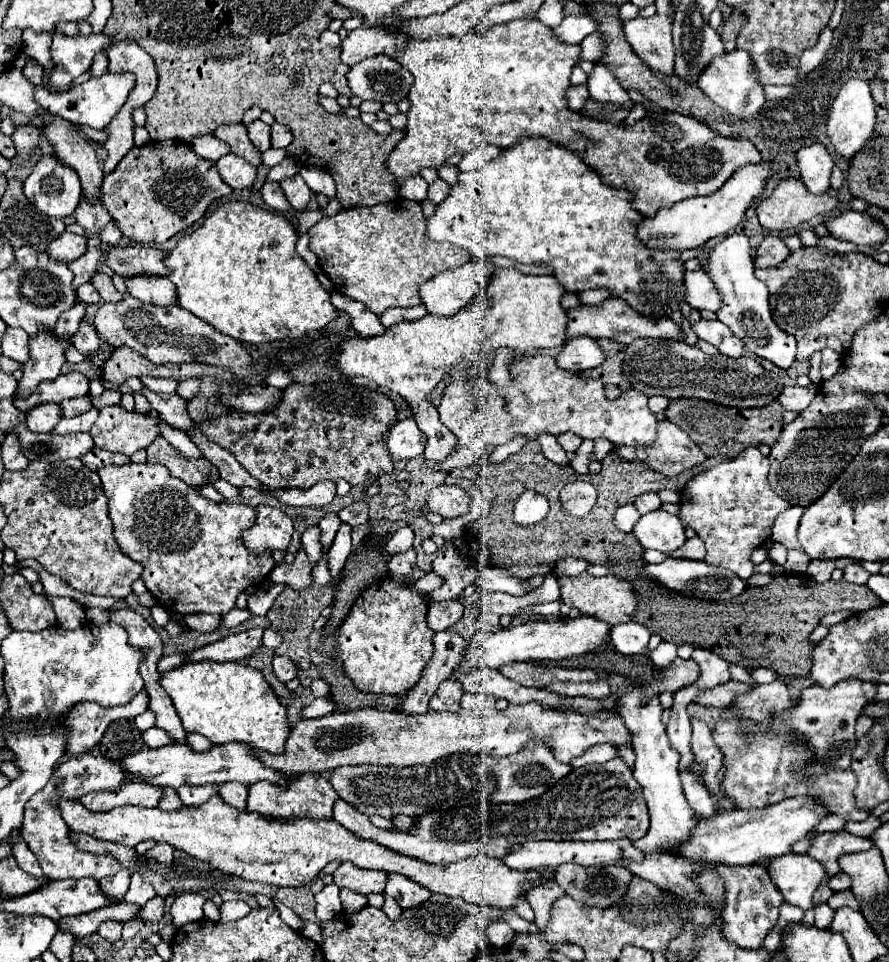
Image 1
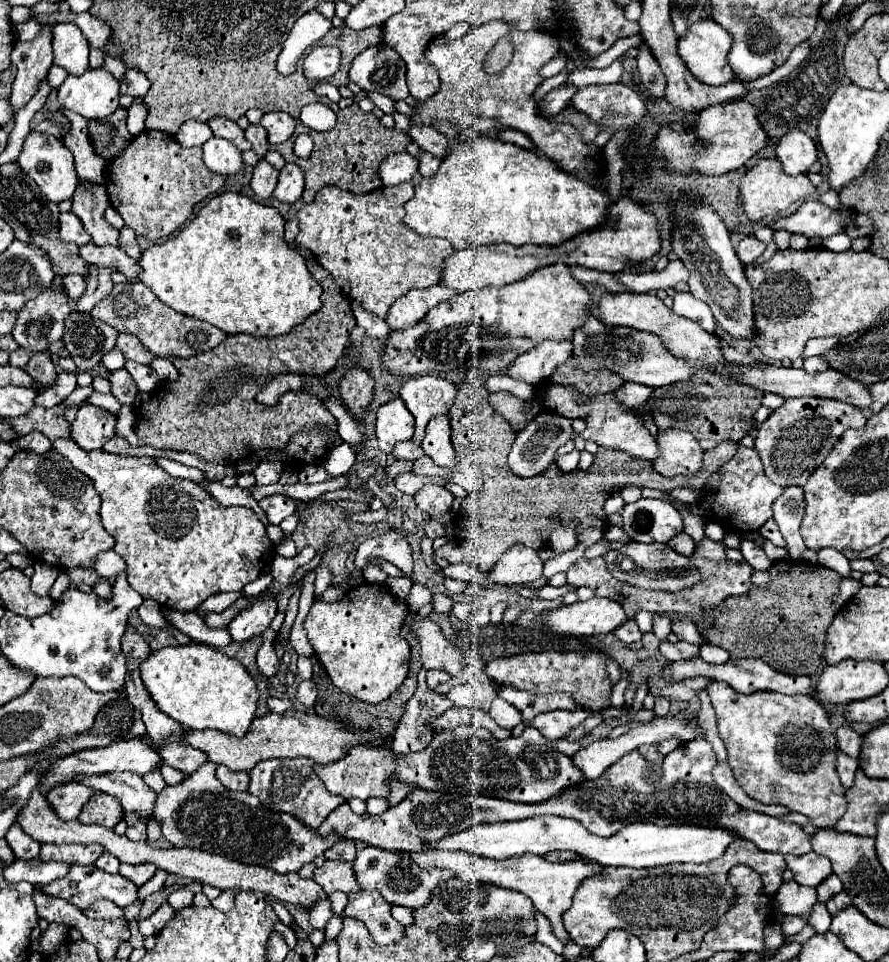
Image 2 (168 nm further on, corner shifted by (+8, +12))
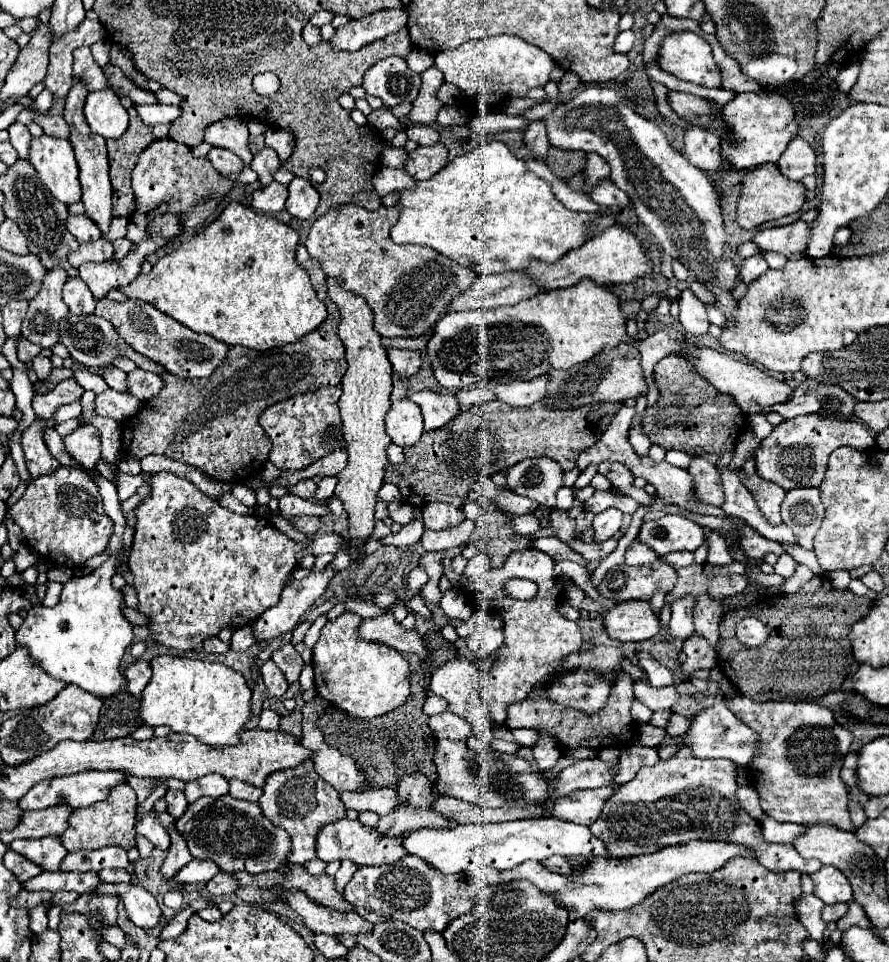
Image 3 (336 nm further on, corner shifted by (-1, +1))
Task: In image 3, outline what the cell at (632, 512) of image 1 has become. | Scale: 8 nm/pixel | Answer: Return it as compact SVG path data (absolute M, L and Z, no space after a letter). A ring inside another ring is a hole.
M609 508L597 514L593 520L593 542L601 544L611 536L615 536L621 528L621 518L623 518L623 512L617 508Z

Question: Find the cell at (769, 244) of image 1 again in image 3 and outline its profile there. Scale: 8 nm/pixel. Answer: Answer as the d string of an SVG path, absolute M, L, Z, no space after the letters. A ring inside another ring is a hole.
M755 254L755 256L751 256L751 258L747 258L747 260L741 262L741 266L739 266L739 278L741 278L741 282L751 284L753 280L757 280L767 270L769 270L769 266L767 266L763 254Z

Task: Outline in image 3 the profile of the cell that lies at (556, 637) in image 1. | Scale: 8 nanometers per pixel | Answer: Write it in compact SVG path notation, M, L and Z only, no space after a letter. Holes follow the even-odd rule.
M647 600L621 602L605 612L605 628L619 642L641 642L657 636L661 620Z

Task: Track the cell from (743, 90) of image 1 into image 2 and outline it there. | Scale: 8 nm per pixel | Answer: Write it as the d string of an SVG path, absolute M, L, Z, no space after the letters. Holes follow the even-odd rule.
M706 19L706 21L694 23L690 31L682 39L678 39L678 55L682 55L684 63L700 83L726 85L728 81L734 81L734 71L728 67L728 61L726 61L730 45L732 45L732 35L726 29L722 29L718 23Z

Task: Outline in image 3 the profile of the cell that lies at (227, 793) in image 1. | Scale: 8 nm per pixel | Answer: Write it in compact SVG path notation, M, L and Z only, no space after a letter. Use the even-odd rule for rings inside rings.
M229 780L229 794L233 798L239 798L239 800L247 800L247 802L257 802L259 796L261 796L261 788L253 786L253 784L245 784L245 782L239 782L239 780Z

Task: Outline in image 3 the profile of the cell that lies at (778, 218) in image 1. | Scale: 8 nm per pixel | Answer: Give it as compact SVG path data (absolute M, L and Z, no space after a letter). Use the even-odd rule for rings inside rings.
M761 164L751 172L747 172L741 182L741 196L737 200L737 224L741 228L757 228L763 222L769 222L793 212L801 212L805 204L803 194L805 194L805 186L801 182L791 182L789 178L785 178L779 172L777 164Z

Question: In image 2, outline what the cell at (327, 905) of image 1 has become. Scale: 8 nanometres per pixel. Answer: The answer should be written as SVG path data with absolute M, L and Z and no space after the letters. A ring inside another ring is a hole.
M322 899L322 903L316 903L314 907L310 907L310 925L316 929L324 929L324 925L328 923L328 919L332 917L332 903L330 899Z

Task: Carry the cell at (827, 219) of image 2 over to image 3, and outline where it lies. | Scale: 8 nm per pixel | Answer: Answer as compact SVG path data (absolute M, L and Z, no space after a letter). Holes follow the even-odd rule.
M797 220L797 222L787 224L787 226L761 230L753 236L753 242L761 250L761 254L765 254L765 252L779 252L783 256L799 254L807 248L809 228L811 228L811 224Z

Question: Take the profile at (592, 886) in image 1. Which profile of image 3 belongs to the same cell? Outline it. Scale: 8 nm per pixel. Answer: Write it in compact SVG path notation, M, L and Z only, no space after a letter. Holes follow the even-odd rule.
M547 858L547 860L543 860L543 866L547 866L551 872L559 872L559 874L565 874L569 870L567 858Z

